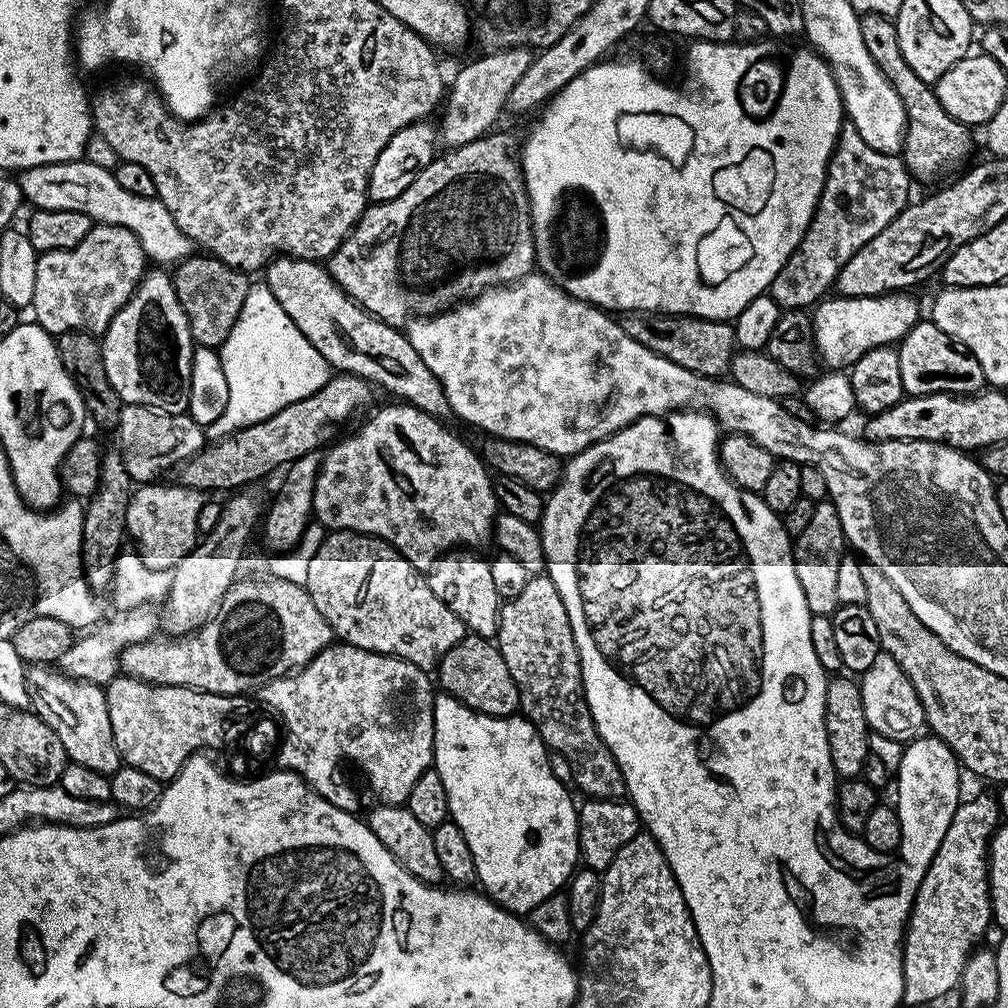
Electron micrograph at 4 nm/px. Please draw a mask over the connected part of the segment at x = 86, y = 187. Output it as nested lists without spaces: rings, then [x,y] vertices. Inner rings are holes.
[[[81,158],[62,162],[61,164],[43,164],[23,169],[18,179],[22,186],[25,201],[33,209],[42,210],[78,210],[78,214],[86,214],[96,224],[113,224],[122,226],[138,238],[145,257],[149,261],[157,260],[157,265],[175,265],[193,255],[192,240],[174,222],[170,210],[155,196],[138,198],[138,194],[130,194],[123,186],[118,186],[118,178],[111,168],[103,168],[94,162]]]

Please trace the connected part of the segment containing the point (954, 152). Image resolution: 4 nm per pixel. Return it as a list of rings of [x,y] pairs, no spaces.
[[[865,12],[861,15],[862,38],[866,42],[866,51],[874,62],[878,62],[878,70],[886,74],[890,86],[898,90],[898,98],[902,98],[902,106],[906,110],[907,126],[904,128],[904,147],[902,159],[908,168],[909,177],[920,180],[932,180],[951,168],[956,168],[972,152],[972,136],[969,125],[958,122],[942,110],[942,102],[938,102],[936,89],[927,84],[914,70],[910,70],[910,62],[902,58],[902,46],[898,46],[898,30],[896,21],[891,16]]]

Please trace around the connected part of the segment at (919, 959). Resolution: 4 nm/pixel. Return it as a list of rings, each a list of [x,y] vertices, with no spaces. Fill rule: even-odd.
[[[976,796],[973,800],[965,799],[956,807],[954,818],[950,818],[950,830],[946,830],[946,838],[942,838],[942,846],[938,846],[938,854],[934,854],[934,862],[930,862],[930,870],[926,870],[926,878],[922,878],[922,886],[918,886],[918,894],[916,901],[912,903],[912,912],[908,915],[908,927],[904,929],[904,1004],[932,1004],[935,1000],[943,998],[947,992],[955,993],[957,991],[960,979],[962,978],[962,970],[966,966],[969,956],[972,955],[974,949],[981,943],[980,940],[987,930],[988,924],[993,923],[992,919],[992,899],[990,898],[990,890],[988,889],[988,849],[990,841],[1001,823],[1000,805],[997,797],[992,796]]]

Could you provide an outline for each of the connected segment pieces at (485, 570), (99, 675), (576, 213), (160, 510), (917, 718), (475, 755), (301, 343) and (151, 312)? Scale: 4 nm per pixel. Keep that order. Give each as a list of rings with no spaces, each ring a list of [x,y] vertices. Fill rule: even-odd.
[[[449,550],[427,569],[426,579],[430,590],[434,590],[434,595],[442,598],[442,602],[446,602],[446,606],[458,614],[471,635],[492,638],[498,630],[502,601],[490,574],[489,561],[476,555],[480,554],[472,550]]]
[[[151,603],[125,612],[117,611],[113,615],[108,621],[105,619],[103,623],[93,627],[87,634],[81,635],[84,637],[80,636],[73,641],[66,654],[63,654],[58,661],[58,667],[64,675],[70,676],[74,680],[85,680],[91,684],[108,685],[120,672],[122,650],[135,644],[141,644],[144,640],[153,639],[162,624],[161,613]]]
[[[768,38],[753,44],[715,40],[689,43],[688,81],[680,89],[663,84],[660,81],[663,79],[653,75],[643,63],[609,59],[578,74],[578,78],[547,101],[540,121],[529,130],[524,149],[518,152],[520,175],[532,215],[536,268],[545,278],[574,298],[612,314],[700,316],[703,320],[732,322],[754,298],[765,295],[812,220],[828,172],[828,160],[846,120],[844,103],[840,101],[840,91],[828,63],[811,47],[795,48],[792,44],[795,43],[773,42]]]
[[[153,482],[151,484],[139,485],[133,491],[130,498],[130,506],[126,510],[126,532],[133,540],[134,551],[140,556],[142,562],[150,570],[167,572],[175,568],[178,561],[184,557],[188,551],[195,548],[198,543],[198,514],[202,503],[202,493],[193,488],[184,488],[179,482],[164,484],[165,482]]]
[[[881,651],[874,658],[874,666],[866,670],[858,680],[862,694],[862,706],[866,710],[866,722],[872,732],[882,734],[891,740],[911,742],[925,731],[924,707],[902,666],[890,658],[890,654]]]
[[[447,694],[436,696],[432,759],[446,786],[448,815],[458,830],[466,834],[466,842],[470,842],[476,880],[483,895],[507,912],[531,914],[538,902],[546,902],[546,898],[561,891],[578,868],[578,804],[572,801],[565,784],[554,778],[549,755],[550,749],[544,745],[538,730],[523,715],[487,716]]]
[[[264,282],[251,285],[241,313],[218,353],[229,386],[229,398],[222,416],[206,428],[212,438],[229,436],[240,428],[262,422],[278,414],[282,406],[290,406],[290,402],[298,402],[322,390],[330,379],[326,358],[322,358],[322,354],[310,346],[302,330],[290,322],[290,314],[278,306]]]
[[[145,271],[134,294],[114,314],[102,337],[106,378],[124,404],[141,404],[170,414],[187,412],[190,402],[191,362],[194,343],[187,316],[167,271]]]

